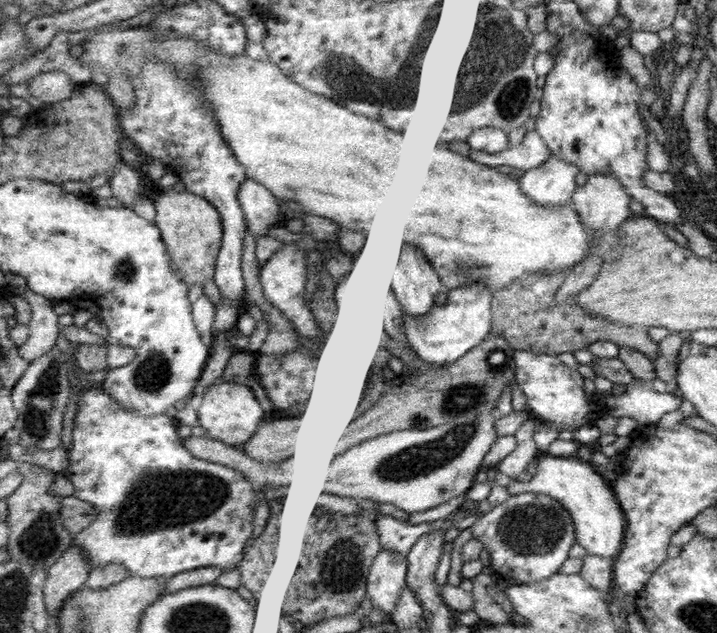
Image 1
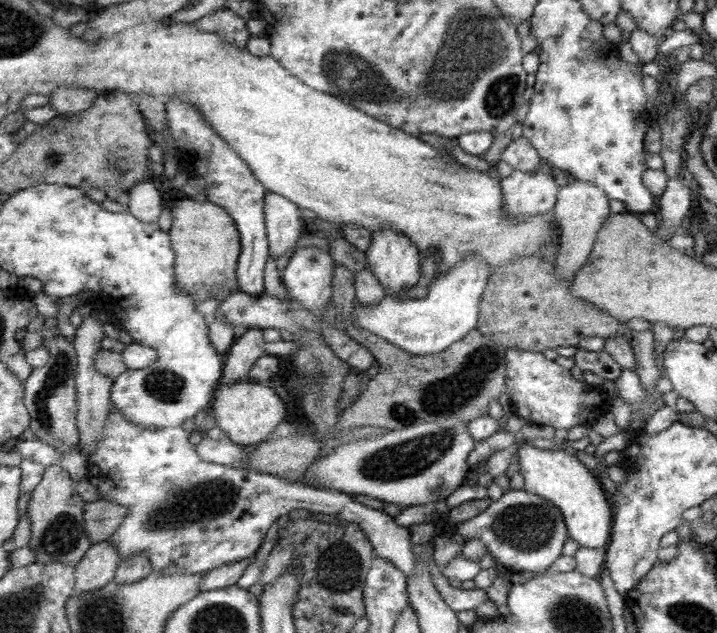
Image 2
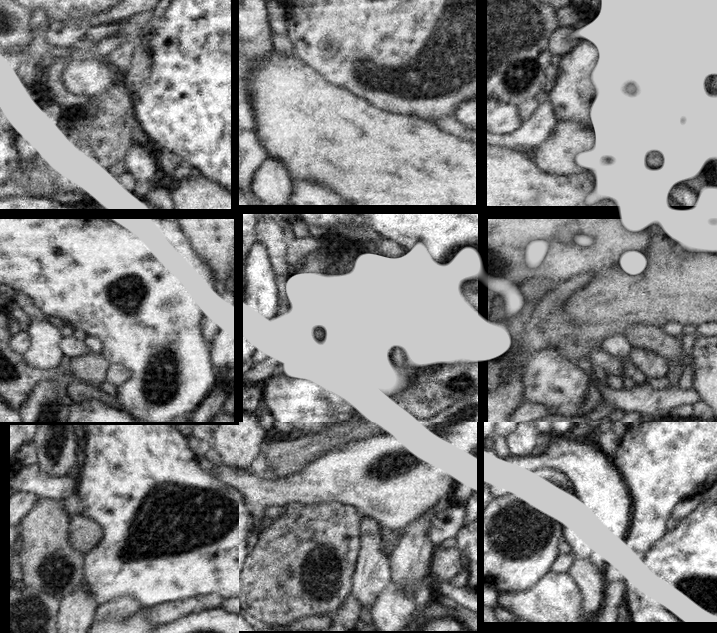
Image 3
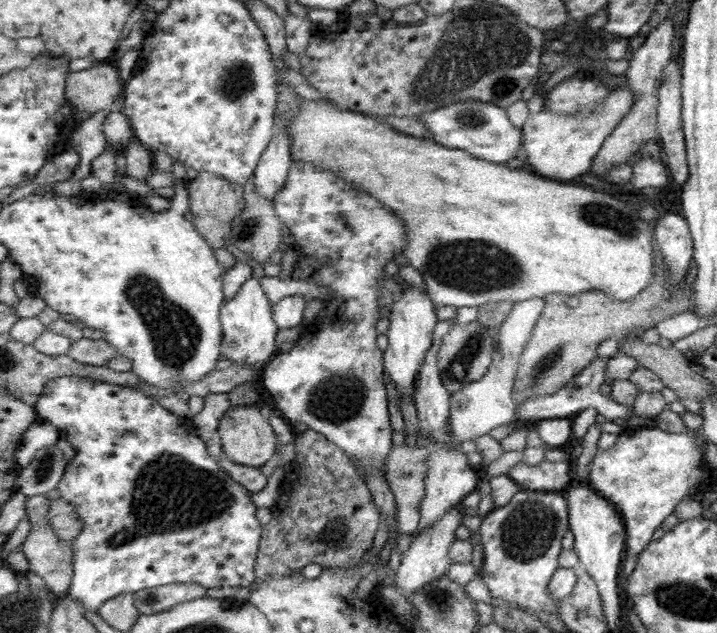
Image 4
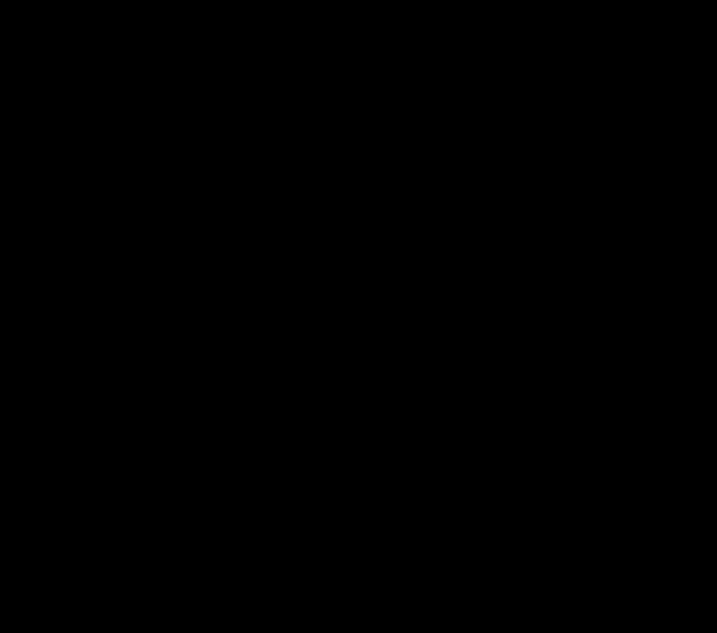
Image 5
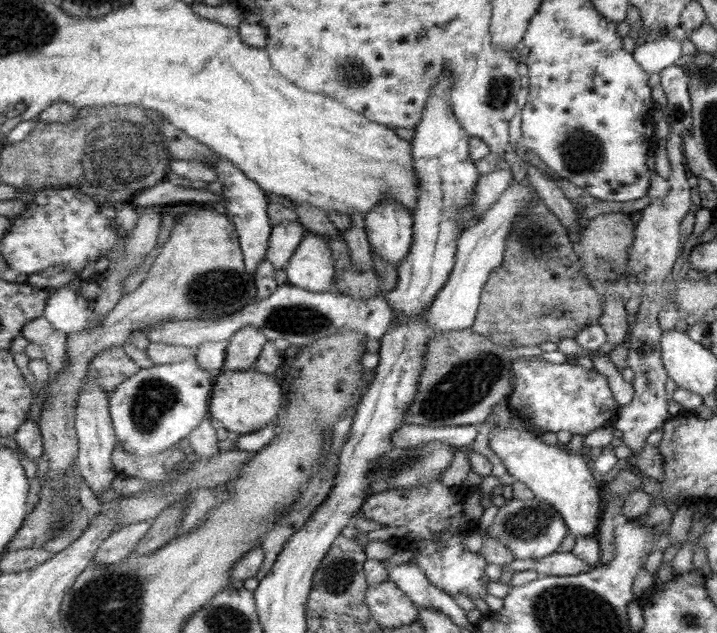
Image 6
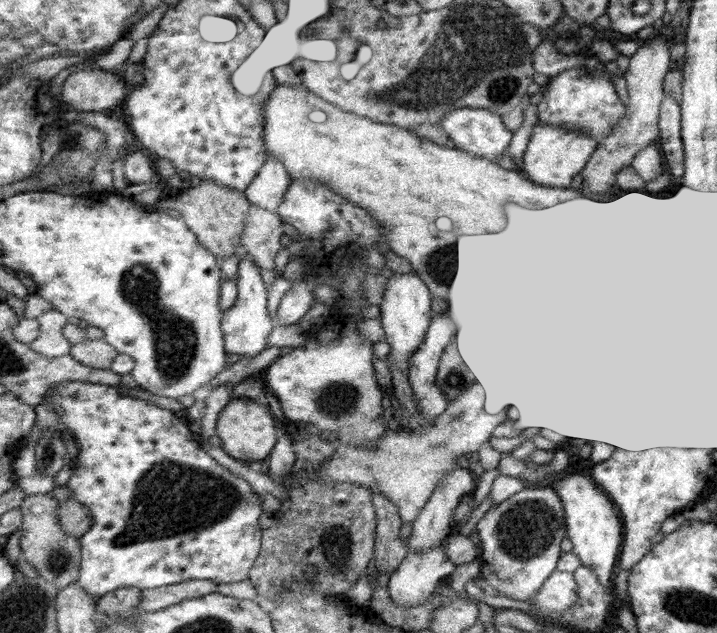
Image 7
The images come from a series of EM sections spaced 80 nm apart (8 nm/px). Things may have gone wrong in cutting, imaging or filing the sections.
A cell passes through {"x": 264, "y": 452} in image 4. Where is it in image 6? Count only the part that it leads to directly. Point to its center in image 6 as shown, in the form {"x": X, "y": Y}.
{"x": 246, "y": 402}

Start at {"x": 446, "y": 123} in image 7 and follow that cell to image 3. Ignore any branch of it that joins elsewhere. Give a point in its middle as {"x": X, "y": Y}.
{"x": 495, "y": 116}

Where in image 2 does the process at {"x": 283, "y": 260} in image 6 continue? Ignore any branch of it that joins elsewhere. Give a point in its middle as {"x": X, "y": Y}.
{"x": 286, "y": 225}

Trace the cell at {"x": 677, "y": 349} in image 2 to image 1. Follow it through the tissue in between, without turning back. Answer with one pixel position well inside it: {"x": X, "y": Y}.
{"x": 707, "y": 377}

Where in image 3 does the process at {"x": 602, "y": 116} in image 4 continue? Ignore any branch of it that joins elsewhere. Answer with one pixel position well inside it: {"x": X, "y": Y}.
{"x": 567, "y": 151}

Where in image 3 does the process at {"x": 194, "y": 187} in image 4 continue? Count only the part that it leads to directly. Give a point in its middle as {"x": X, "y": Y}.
{"x": 219, "y": 229}

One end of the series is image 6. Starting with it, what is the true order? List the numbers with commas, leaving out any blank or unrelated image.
6, 2, 1, 3, 7, 4

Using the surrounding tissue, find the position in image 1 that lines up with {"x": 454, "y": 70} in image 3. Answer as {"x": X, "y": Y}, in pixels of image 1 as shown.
{"x": 464, "y": 91}

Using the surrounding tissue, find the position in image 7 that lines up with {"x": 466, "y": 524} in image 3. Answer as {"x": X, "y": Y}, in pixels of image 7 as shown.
{"x": 479, "y": 513}

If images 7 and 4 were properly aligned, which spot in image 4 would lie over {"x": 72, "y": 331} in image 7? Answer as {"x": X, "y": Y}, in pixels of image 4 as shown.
{"x": 72, "y": 331}

